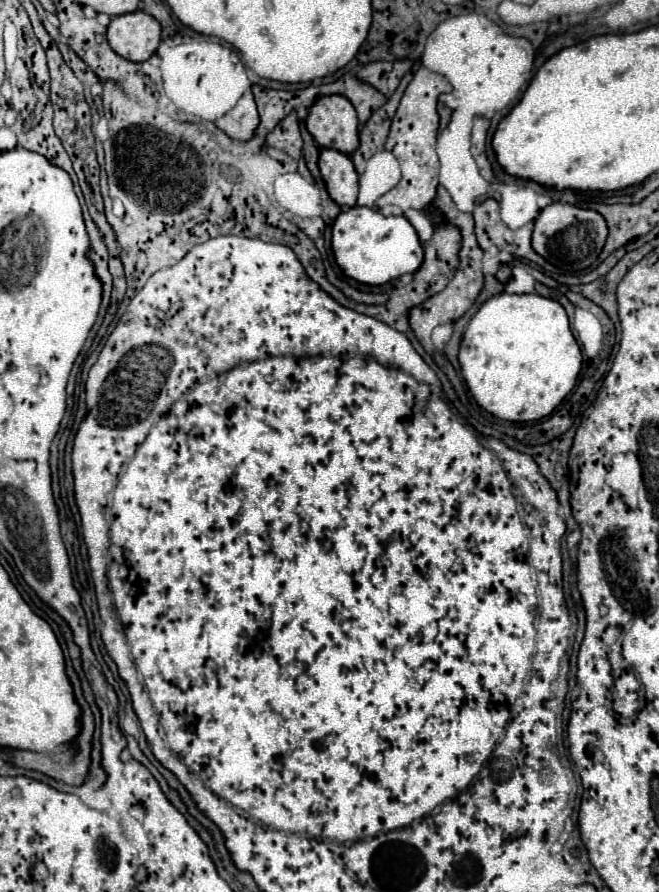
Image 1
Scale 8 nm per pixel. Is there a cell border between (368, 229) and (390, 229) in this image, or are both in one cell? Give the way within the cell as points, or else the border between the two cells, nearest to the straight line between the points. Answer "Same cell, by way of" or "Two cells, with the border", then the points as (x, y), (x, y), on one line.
Same cell, by way of (379, 228)

